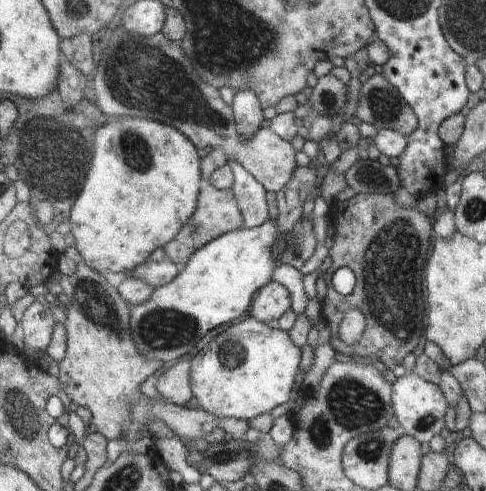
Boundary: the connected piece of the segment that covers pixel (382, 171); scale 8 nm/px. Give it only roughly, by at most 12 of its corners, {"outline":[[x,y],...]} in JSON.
{"outline":[[358,159],[345,179],[356,195],[394,193],[397,168]]}

